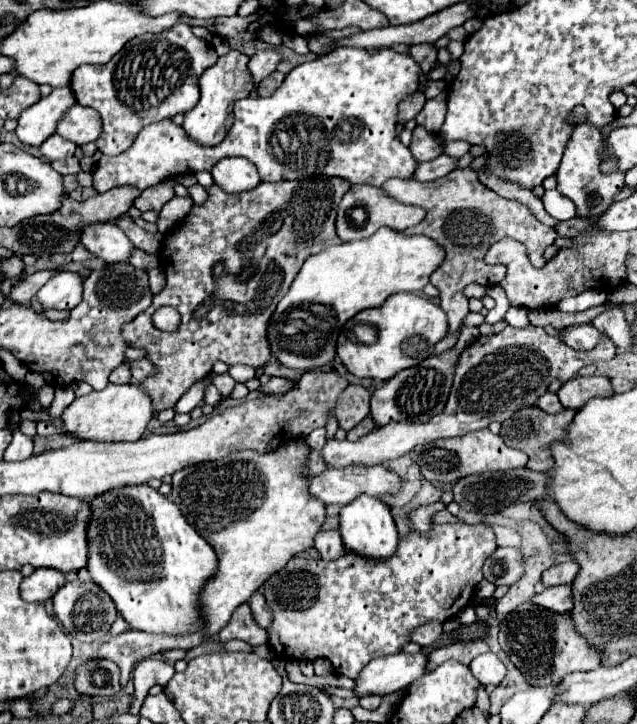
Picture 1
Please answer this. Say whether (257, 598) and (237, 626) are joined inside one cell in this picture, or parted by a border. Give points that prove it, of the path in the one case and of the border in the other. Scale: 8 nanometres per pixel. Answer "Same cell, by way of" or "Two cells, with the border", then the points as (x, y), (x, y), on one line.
Two cells, with the border (248, 602), (249, 606), (251, 607), (253, 616), (255, 617), (255, 622), (259, 624), (259, 626), (262, 626), (263, 628), (267, 629)

